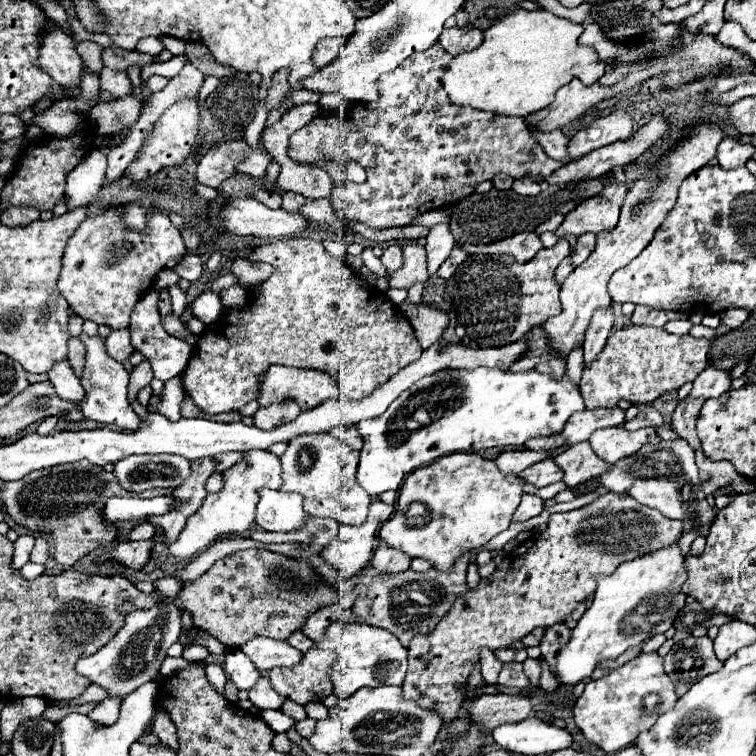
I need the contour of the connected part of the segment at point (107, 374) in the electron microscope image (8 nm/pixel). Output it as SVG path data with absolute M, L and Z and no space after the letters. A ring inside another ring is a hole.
M83 332L79 336L79 340L85 344L85 366L83 366L83 376L81 376L81 384L85 388L85 398L83 398L83 404L81 404L83 414L89 420L113 424L121 430L135 430L139 426L139 416L133 412L133 408L127 400L129 374L127 374L125 366L107 354L105 338L101 338L99 334L87 336Z

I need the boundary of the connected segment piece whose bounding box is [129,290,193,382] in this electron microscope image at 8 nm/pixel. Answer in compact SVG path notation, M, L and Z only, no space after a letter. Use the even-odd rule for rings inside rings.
M149 290L141 300L139 304L133 308L133 314L131 314L131 326L129 326L129 332L131 332L131 344L137 352L143 354L143 358L151 364L153 368L153 374L157 380L161 382L167 382L169 378L177 376L183 372L183 368L187 366L187 360L191 358L191 346L179 338L173 338L169 334L165 334L163 330L163 324L161 324L161 316L159 316L159 310L157 310L157 300L159 300L159 294Z

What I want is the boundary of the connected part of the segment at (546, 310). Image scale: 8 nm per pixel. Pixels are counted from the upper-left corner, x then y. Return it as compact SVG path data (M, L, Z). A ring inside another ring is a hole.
M561 238L553 248L543 248L537 252L537 256L529 262L515 262L511 256L469 256L457 272L447 280L447 296L451 298L453 310L457 314L457 322L465 328L467 336L477 344L477 346L503 346L521 340L533 326L543 324L549 316L555 316L561 312L561 302L559 302L559 284L553 280L553 272L559 266L563 258L567 258L569 252L569 242Z

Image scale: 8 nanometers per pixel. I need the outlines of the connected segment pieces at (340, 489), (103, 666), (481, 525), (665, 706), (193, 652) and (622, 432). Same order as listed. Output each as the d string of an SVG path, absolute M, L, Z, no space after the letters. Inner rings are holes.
M329 432L297 436L295 440L289 442L285 454L281 456L283 466L281 490L299 492L305 500L309 516L333 518L339 524L363 524L363 518L367 518L371 496L355 480L357 462L359 452Z
M177 578L157 580L155 592L167 596L167 600L159 602L157 608L131 612L131 616L125 618L125 626L115 634L115 638L111 642L107 642L97 654L81 658L77 662L77 666L75 666L77 674L89 678L91 684L105 688L111 698L123 698L131 690L153 680L159 674L163 658L167 656L167 648L181 634L181 612L171 604L171 598L179 592L181 586L183 584Z
M455 452L451 456L441 456L429 466L423 466L407 476L403 486L399 488L395 514L381 526L379 540L385 542L389 548L405 552L411 558L423 558L431 562L433 568L439 572L449 572L457 558L471 552L473 548L483 548L491 538L495 538L509 526L511 516L519 506L523 486L525 480L521 476L499 472L493 460L481 458L479 454Z
M651 652L629 660L599 680L587 682L585 692L575 702L573 716L577 728L591 744L605 752L619 752L631 746L639 732L651 728L663 712L675 706L675 702L675 686L663 670L663 658Z
M191 644L189 648L183 650L183 658L187 658L187 660L199 660L199 662L203 662L207 656L209 656L207 648L197 646L197 644Z
M615 426L615 428L597 430L589 438L589 444L595 450L595 454L609 464L635 454L647 442L651 444L659 442L655 428L641 428L635 432L629 432L623 426Z

